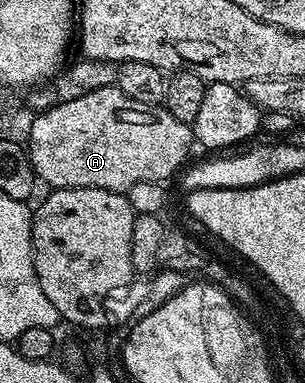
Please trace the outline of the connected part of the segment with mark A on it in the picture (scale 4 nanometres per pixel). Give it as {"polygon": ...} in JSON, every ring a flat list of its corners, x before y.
{"polygon":[[114,86,104,88,103,90,91,90,91,94,87,94,83,98,75,98,75,102,63,102,63,106,55,106,46,112,36,113,32,117,33,125,29,128,29,140,27,139,27,151,29,153,29,161,33,167,33,175,38,181,46,180,50,189,55,188,102,188,103,190,111,190,122,194,128,193,131,186,135,186,139,182,165,182,168,176,176,177,182,171,185,159,189,156,189,147,194,147,193,129,190,125,179,122,179,118,171,115,164,106,150,106,148,103,140,100,134,100,125,95,120,88]]}

